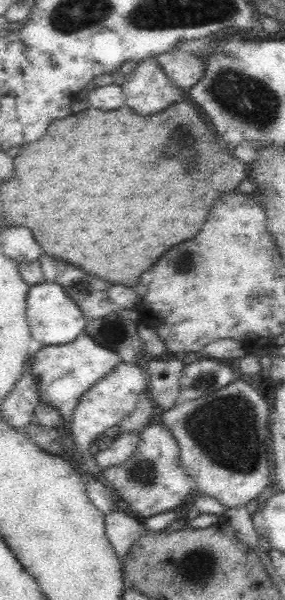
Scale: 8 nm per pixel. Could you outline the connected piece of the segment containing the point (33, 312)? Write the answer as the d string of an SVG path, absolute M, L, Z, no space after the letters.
M45 282L31 285L26 304L26 318L35 345L57 346L57 344L73 342L75 338L84 333L88 324L85 315L77 307L77 303L69 299L69 295L59 284Z

